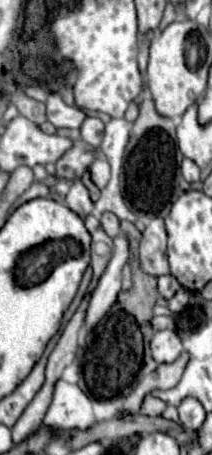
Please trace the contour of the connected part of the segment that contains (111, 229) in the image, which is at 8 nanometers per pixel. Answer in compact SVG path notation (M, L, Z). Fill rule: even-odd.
M104 212L104 214L100 216L100 222L102 222L102 228L106 230L106 234L108 234L110 238L116 238L116 236L120 234L120 220L118 220L112 212Z

